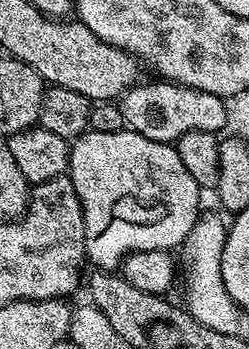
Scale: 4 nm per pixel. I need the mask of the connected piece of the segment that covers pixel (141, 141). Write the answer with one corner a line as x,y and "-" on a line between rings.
86,131
81,134
71,145
69,176
83,208
87,248
85,257
99,271
118,270
128,253
158,249
178,250
201,212
200,187
193,183
193,175
185,171
181,159
177,159
174,144
145,139
145,135
140,133

